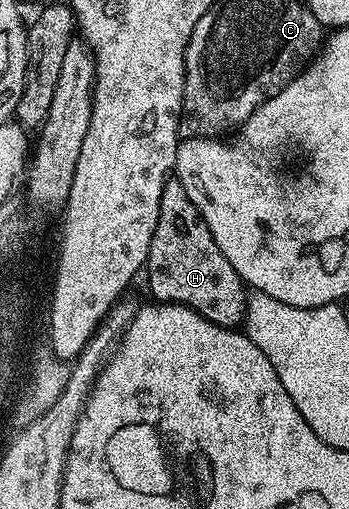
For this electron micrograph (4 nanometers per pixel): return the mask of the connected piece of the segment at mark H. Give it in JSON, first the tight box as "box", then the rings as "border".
{"box":[146,178,246,328],"border":[[[175,178],[166,181],[158,202],[158,226],[154,226],[154,238],[150,238],[146,276],[147,272],[153,301],[184,304],[220,328],[243,325],[246,285],[234,266],[226,262],[222,250],[218,250],[218,242],[214,242],[206,222],[198,214],[198,206],[190,202],[186,186]]]}

